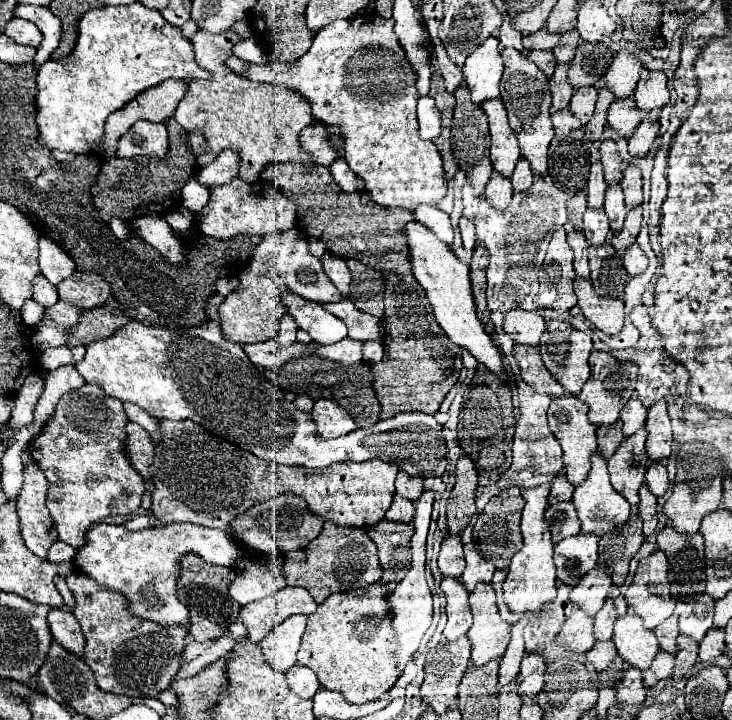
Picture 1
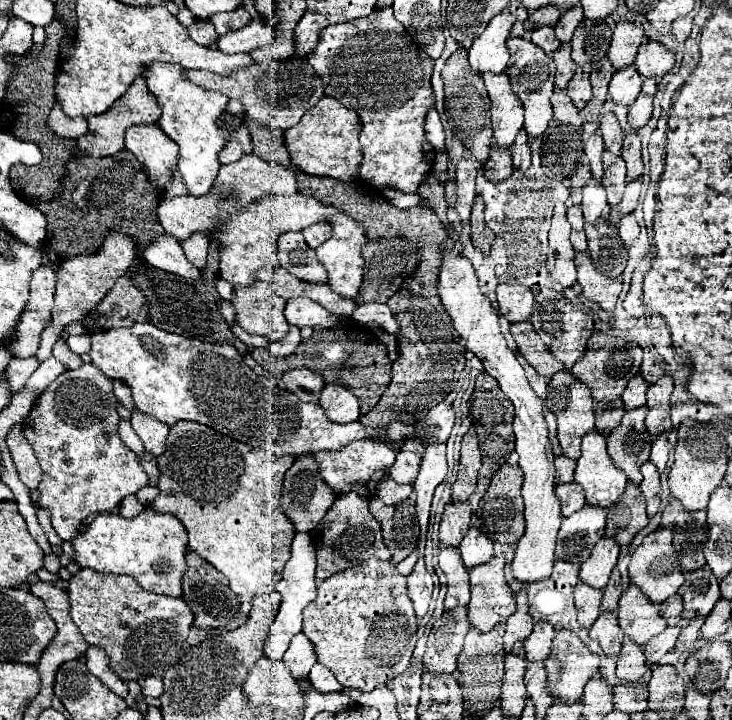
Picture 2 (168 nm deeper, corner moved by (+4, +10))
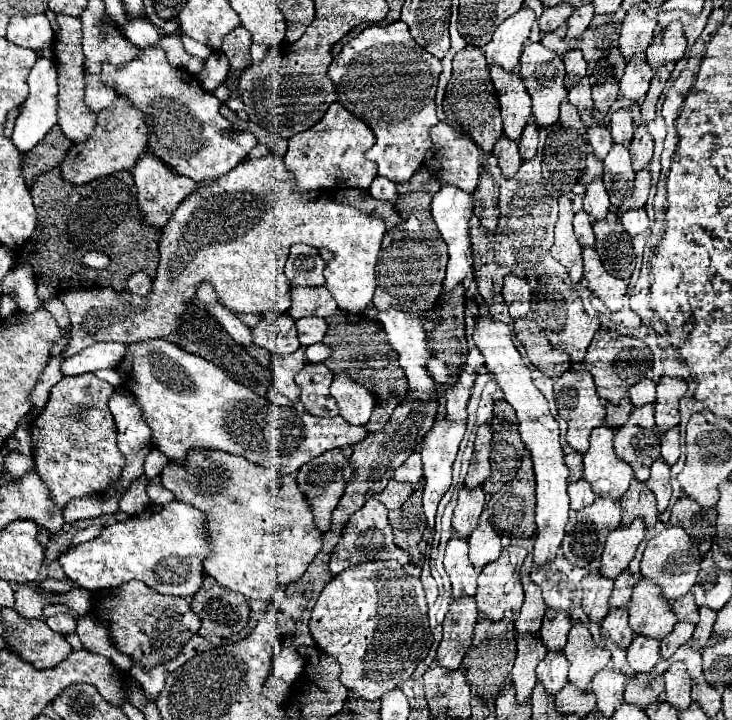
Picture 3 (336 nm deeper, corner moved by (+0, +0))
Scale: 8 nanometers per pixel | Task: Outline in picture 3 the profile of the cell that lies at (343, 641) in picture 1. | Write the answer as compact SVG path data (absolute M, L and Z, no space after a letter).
M376 560L348 566L344 572L334 576L316 600L310 618L310 632L316 646L340 662L342 684L366 700L378 700L384 692L390 692L406 682L414 668L426 658L434 642L428 626L428 608L422 584L396 560Z

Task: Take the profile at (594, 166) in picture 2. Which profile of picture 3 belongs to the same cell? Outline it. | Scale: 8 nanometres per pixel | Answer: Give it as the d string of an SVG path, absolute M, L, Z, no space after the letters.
M592 126L592 128L588 130L588 134L590 134L590 144L592 144L592 148L594 148L594 154L596 154L600 160L604 160L606 154L608 154L608 150L610 150L612 144L614 144L610 130L608 130L606 126Z

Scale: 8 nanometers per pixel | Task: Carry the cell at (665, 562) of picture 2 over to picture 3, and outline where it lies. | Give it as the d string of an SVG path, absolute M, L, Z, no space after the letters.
M668 526L648 540L644 558L640 562L640 570L642 570L644 578L658 582L664 598L676 600L692 590L692 586L696 582L696 574L700 570L700 562L702 562L702 556L698 552L698 548L692 544L686 530L682 526Z

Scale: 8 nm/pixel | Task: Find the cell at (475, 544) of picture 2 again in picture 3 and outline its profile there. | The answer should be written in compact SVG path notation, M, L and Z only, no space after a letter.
M480 522L472 534L468 536L470 542L470 562L476 568L494 562L500 556L500 534L492 528L490 522Z

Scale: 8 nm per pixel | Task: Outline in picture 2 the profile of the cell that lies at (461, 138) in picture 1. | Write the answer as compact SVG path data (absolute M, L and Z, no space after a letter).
M460 48L458 52L454 52L446 60L446 64L442 68L442 78L444 78L444 88L446 88L446 120L448 120L448 128L472 152L472 156L480 164L484 164L488 160L490 142L492 142L490 100L488 100L482 76L470 72L464 48Z

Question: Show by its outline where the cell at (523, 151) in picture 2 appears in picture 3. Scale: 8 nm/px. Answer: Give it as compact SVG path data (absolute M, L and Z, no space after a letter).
M530 116L528 124L526 124L524 132L522 132L522 136L520 136L520 144L518 146L520 146L522 160L534 158L536 146L538 146L538 124L536 124L536 120L532 116Z

